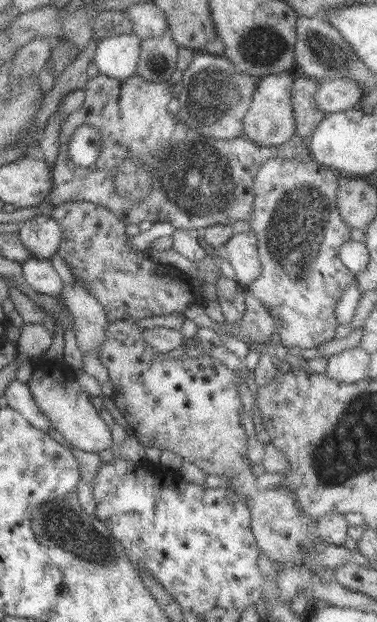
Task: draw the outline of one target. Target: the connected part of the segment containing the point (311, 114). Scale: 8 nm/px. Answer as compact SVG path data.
M293 73L290 100L295 122L295 135L299 136L304 146L307 147L316 125L324 118L324 113L317 109L314 102L317 85L317 80Z

